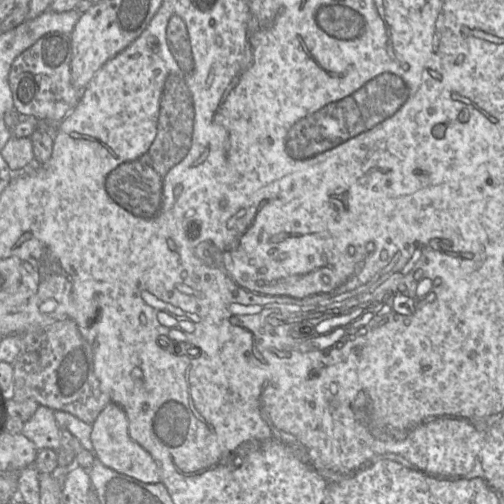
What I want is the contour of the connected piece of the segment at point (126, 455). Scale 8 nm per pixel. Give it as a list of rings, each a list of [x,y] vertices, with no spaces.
[[[111,402],[93,423],[91,440],[100,461],[107,467],[144,483],[160,483],[161,472],[151,454],[129,436],[129,421],[123,408]]]

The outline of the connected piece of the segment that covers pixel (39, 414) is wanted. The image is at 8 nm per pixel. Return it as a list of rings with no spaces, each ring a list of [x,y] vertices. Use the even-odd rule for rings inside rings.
[[[39,405],[30,420],[24,423],[22,434],[31,440],[38,450],[50,448],[61,449],[61,427],[58,425],[54,410]]]

